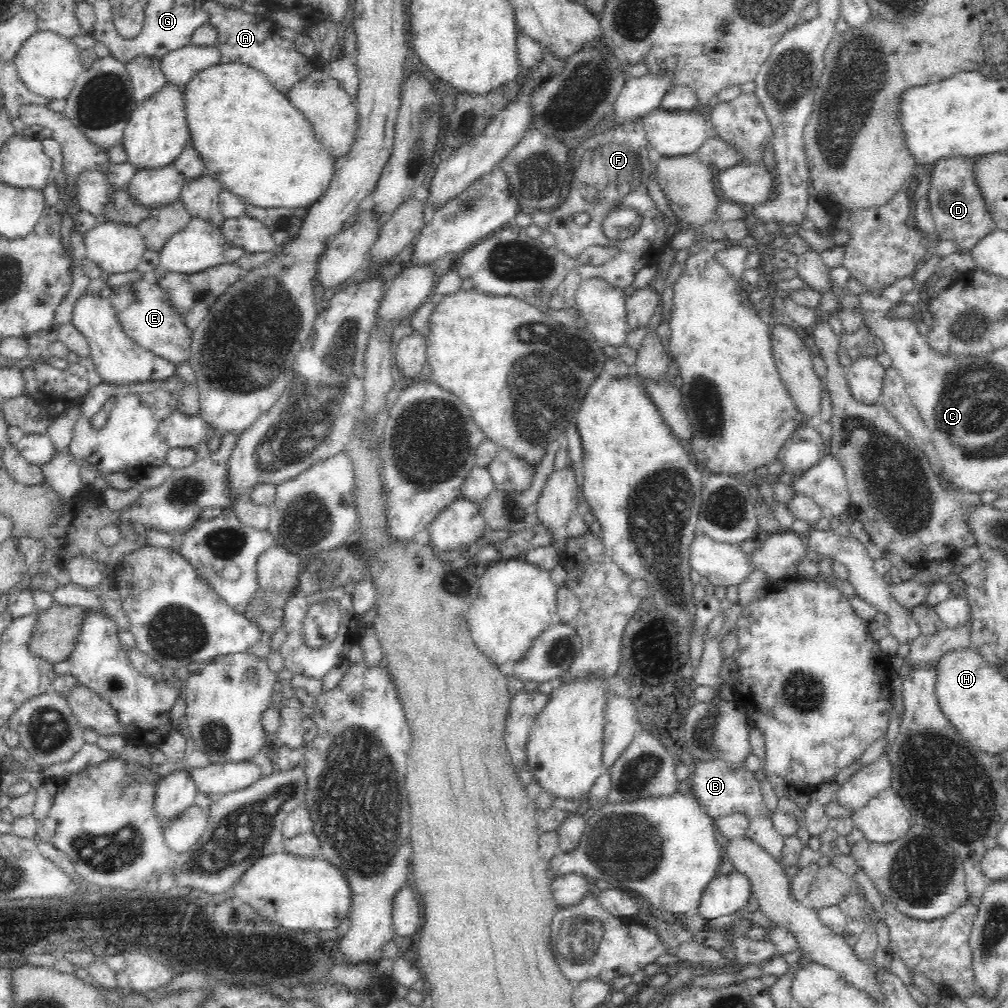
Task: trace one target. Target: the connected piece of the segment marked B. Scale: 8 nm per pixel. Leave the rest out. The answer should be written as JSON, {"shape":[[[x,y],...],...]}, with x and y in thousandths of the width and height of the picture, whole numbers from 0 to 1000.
{"shape":[[[705,755],[694,757],[688,768],[684,771],[685,783],[688,786],[688,790],[693,795],[694,799],[700,803],[704,811],[711,813],[712,811],[736,806],[742,808],[744,813],[743,823],[739,829],[747,831],[751,837],[754,837],[768,848],[773,854],[776,845],[778,830],[768,822],[766,808],[760,802],[754,786],[754,776],[748,772],[747,765],[733,763],[732,765],[724,765],[722,760],[716,755]]]}

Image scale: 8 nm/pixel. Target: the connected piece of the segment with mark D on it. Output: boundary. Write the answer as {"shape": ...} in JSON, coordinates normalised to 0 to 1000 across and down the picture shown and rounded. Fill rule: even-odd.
{"shape":[[[968,156],[934,157],[925,163],[919,196],[929,221],[929,230],[934,232],[934,238],[946,239],[950,251],[962,251],[968,240],[988,225],[968,178]]]}

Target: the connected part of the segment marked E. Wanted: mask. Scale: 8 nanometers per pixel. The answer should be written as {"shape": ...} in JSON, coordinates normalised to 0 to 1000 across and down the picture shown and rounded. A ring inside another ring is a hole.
{"shape":[[[140,272],[137,278],[129,278],[129,281],[113,287],[107,297],[123,329],[130,333],[135,341],[173,361],[188,358],[191,329],[183,318],[183,313],[177,311],[170,302],[169,294],[158,285],[158,278],[145,278],[145,274]]]}

